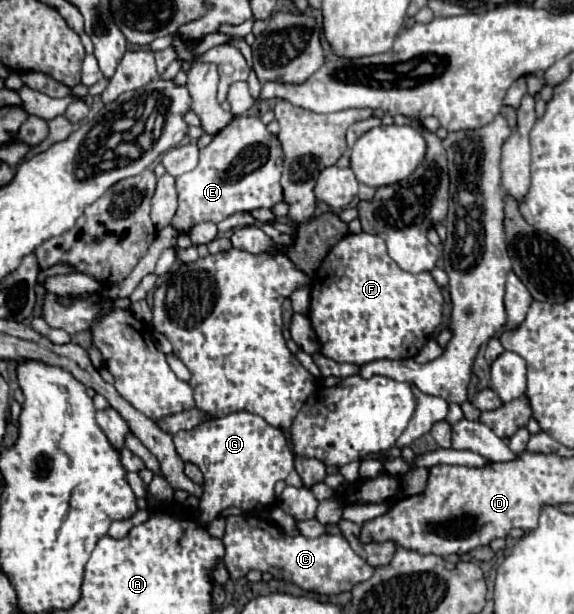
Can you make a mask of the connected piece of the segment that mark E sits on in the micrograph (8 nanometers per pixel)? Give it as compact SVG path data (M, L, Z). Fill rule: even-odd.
M235 116L215 134L213 142L201 150L197 168L177 176L179 208L171 224L179 232L187 232L205 220L221 222L235 212L273 208L283 198L281 172L283 150L277 136L273 136L257 116Z

